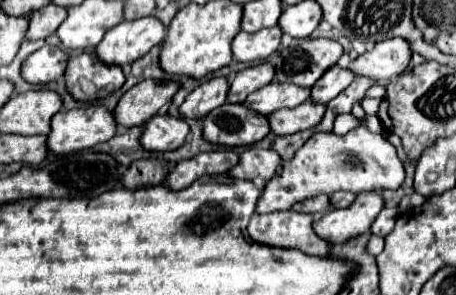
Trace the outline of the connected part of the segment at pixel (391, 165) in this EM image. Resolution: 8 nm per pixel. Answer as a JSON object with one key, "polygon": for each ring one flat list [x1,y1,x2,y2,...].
{"polygon":[[363,126,353,128,345,136,337,136,331,132,327,134,317,132,297,150,297,154,285,164,281,174,277,174,267,182,255,212,269,214,269,212,291,210,293,204,305,198,313,198,319,194,331,196,337,190,353,194,383,188,395,190,403,184,403,180,405,180,403,162,397,158,395,146,383,134,373,134]]}

